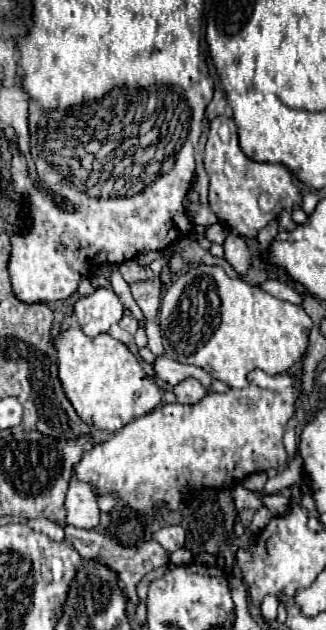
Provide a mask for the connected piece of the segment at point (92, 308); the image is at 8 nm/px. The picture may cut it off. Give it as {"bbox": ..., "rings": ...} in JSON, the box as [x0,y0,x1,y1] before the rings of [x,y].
{"bbox":[75,288,124,337],"rings":[[[98,288],[93,295],[81,297],[75,303],[77,321],[89,337],[109,331],[113,323],[119,323],[122,319],[124,310],[119,297],[111,288]]]}

